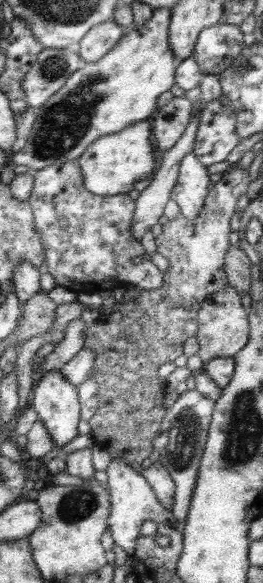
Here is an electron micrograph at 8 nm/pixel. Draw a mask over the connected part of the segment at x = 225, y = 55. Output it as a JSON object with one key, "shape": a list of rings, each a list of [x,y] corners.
{"shape":[[[219,22],[201,29],[194,49],[194,59],[204,74],[218,75],[243,51],[244,33],[237,25]]]}

